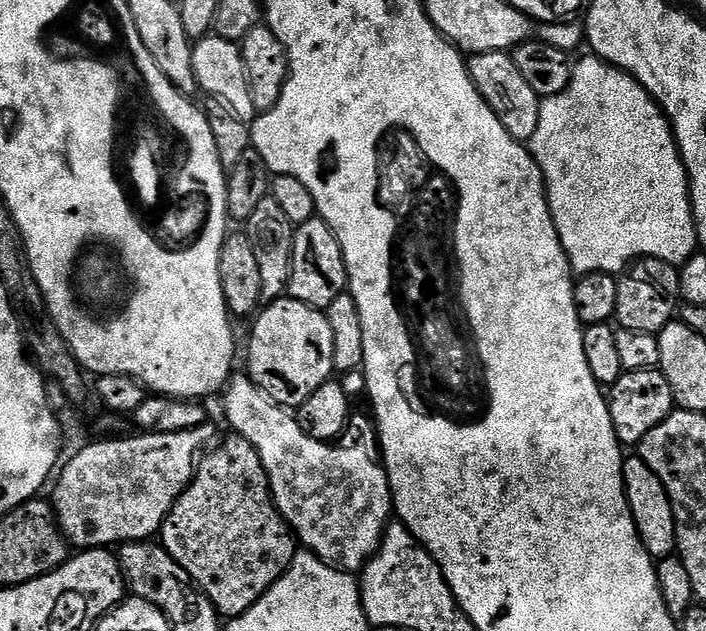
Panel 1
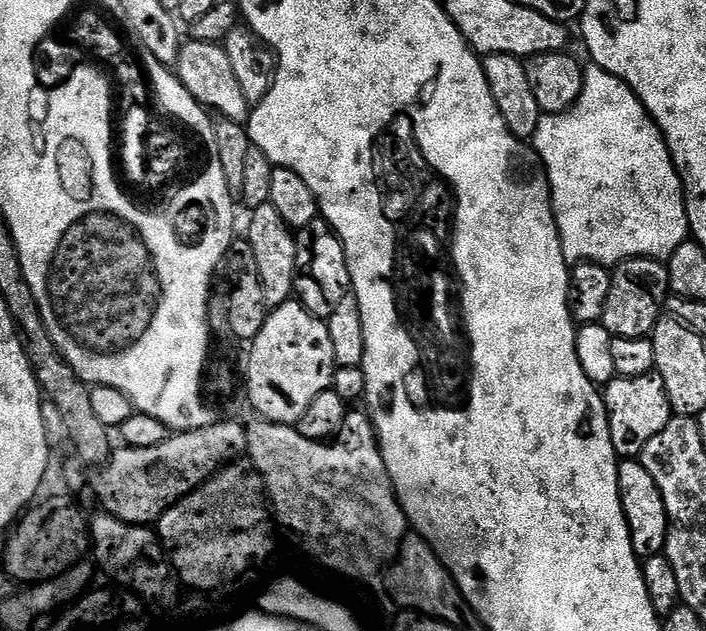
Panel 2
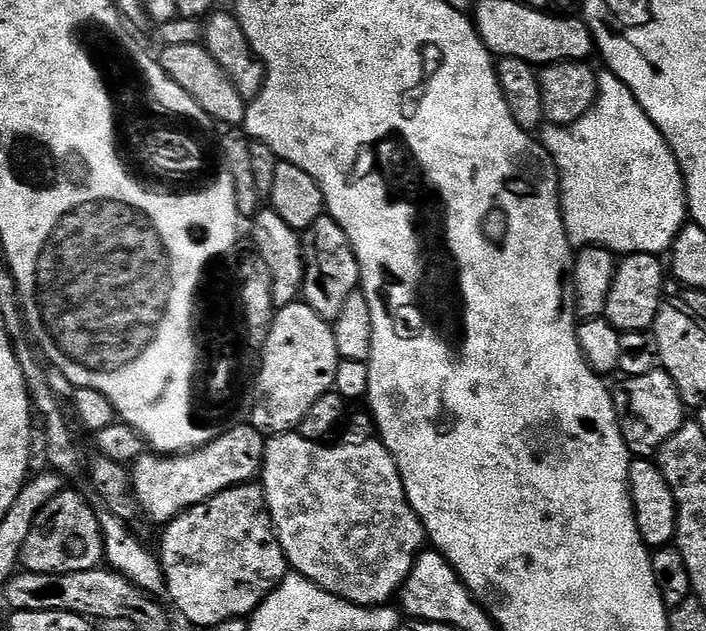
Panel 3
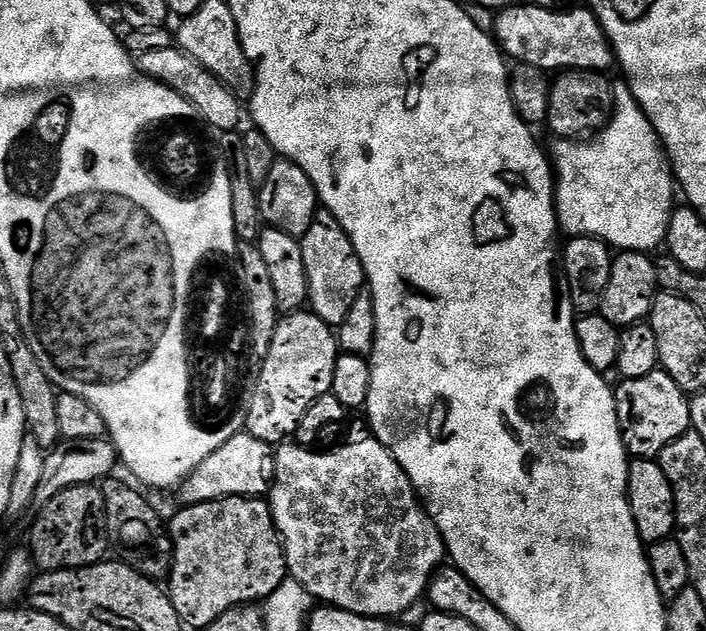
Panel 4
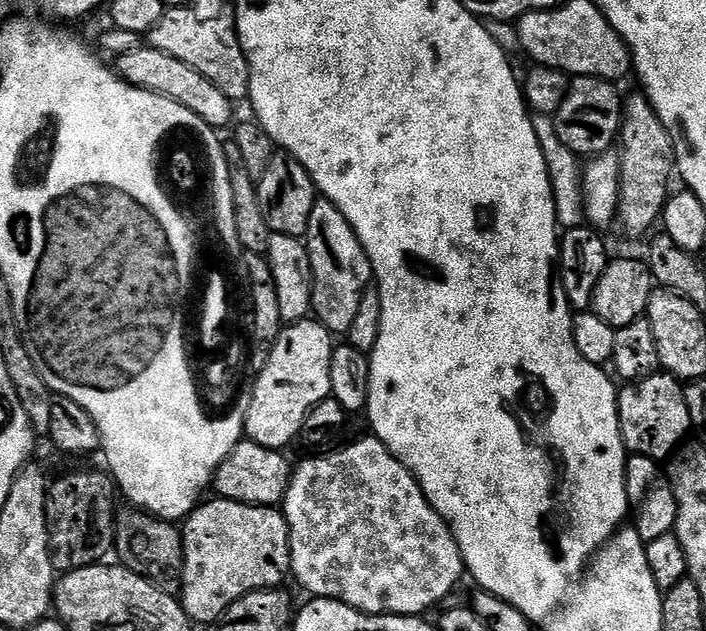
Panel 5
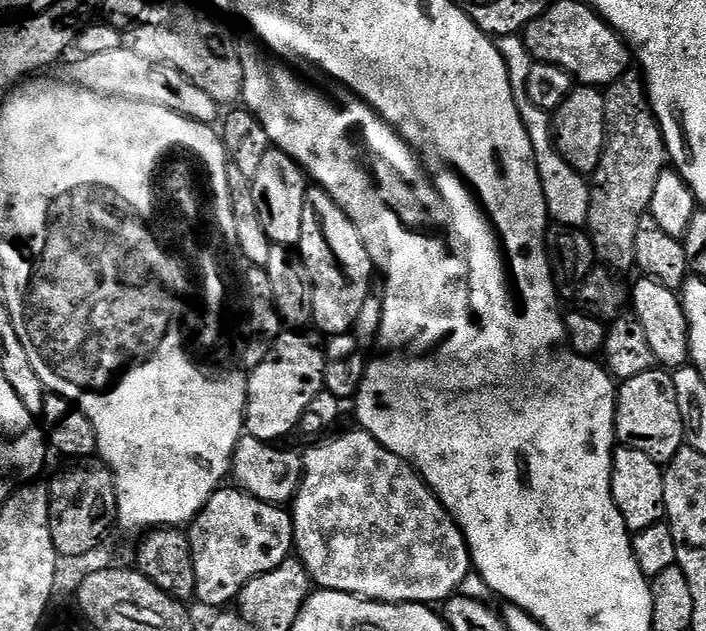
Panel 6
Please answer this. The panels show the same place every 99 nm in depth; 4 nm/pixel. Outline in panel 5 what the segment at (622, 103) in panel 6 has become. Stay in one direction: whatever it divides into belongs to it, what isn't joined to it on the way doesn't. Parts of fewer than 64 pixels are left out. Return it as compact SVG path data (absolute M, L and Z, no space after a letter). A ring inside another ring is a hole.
M637 94L623 101L618 149L620 148L620 206L618 225L628 236L647 237L653 231L652 223L661 219L664 205L670 195L668 179L674 176L672 139L664 123L652 108L648 97Z

